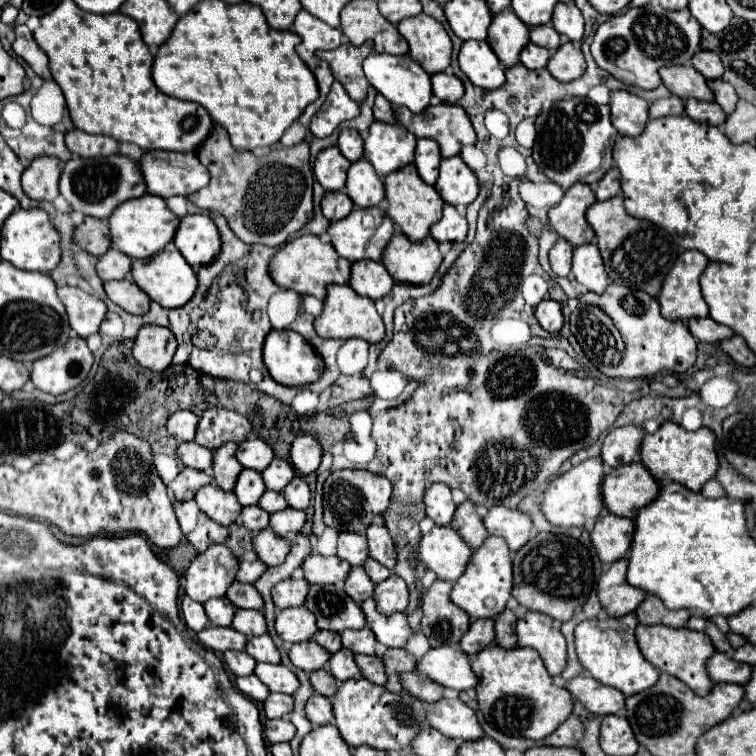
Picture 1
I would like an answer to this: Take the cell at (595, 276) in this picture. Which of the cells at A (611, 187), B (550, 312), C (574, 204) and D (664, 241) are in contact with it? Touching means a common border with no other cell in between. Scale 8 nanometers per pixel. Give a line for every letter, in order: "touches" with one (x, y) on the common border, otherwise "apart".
A: apart
B: apart
C: touches (583, 244)
D: touches (603, 261)

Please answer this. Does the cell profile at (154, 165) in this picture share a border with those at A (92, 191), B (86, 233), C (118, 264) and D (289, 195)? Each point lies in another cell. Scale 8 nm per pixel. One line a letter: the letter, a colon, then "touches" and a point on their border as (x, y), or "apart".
A: touches (143, 177)
B: apart
C: apart
D: touches (209, 175)

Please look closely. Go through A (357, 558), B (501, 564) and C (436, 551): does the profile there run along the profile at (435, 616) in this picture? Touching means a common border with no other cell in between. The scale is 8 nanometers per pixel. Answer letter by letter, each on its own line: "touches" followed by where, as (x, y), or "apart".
A: apart
B: touches (458, 605)
C: touches (445, 580)

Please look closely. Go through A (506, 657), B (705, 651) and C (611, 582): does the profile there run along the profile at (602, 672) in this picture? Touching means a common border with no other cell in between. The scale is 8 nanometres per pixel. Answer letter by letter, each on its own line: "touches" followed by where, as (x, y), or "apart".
A: apart
B: touches (642, 653)
C: touches (622, 615)

